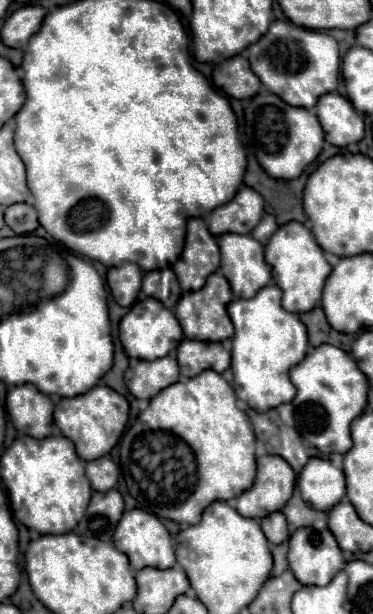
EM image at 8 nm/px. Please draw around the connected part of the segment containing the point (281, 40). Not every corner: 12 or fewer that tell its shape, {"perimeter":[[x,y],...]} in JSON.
{"perimeter":[[275,20],[247,48],[259,80],[311,110],[337,88],[335,38]]}

